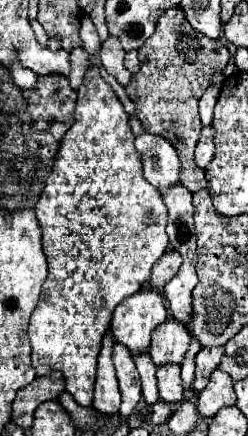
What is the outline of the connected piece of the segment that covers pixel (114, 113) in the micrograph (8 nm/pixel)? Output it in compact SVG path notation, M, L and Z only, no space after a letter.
M89 66L85 70L85 78L83 78L83 84L79 86L77 90L77 104L75 104L75 124L65 132L65 136L61 138L61 146L59 146L59 152L57 152L57 158L53 162L53 170L51 174L47 176L47 182L45 182L45 188L41 192L41 198L39 202L35 204L35 210L37 210L37 220L43 228L43 252L47 256L47 264L49 264L49 276L47 280L43 282L43 290L41 290L41 298L39 298L39 304L37 308L33 310L31 314L31 320L29 320L29 340L31 340L31 362L33 362L33 368L39 376L43 374L49 374L53 370L59 370L65 374L65 386L67 386L67 392L75 398L77 404L81 406L91 406L93 402L93 384L95 384L95 372L97 372L97 356L99 356L99 350L101 350L101 340L111 324L111 314L115 310L115 306L129 294L137 292L151 276L151 266L161 258L161 254L167 250L167 244L169 244L169 238L167 238L167 232L165 232L165 226L167 226L167 206L161 198L161 194L155 190L155 186L151 186L145 176L143 176L143 164L141 164L141 154L135 150L133 146L133 132L129 128L129 114L123 110L119 98L113 94L113 90L109 90L109 84L101 78L99 74L99 68L97 66Z

